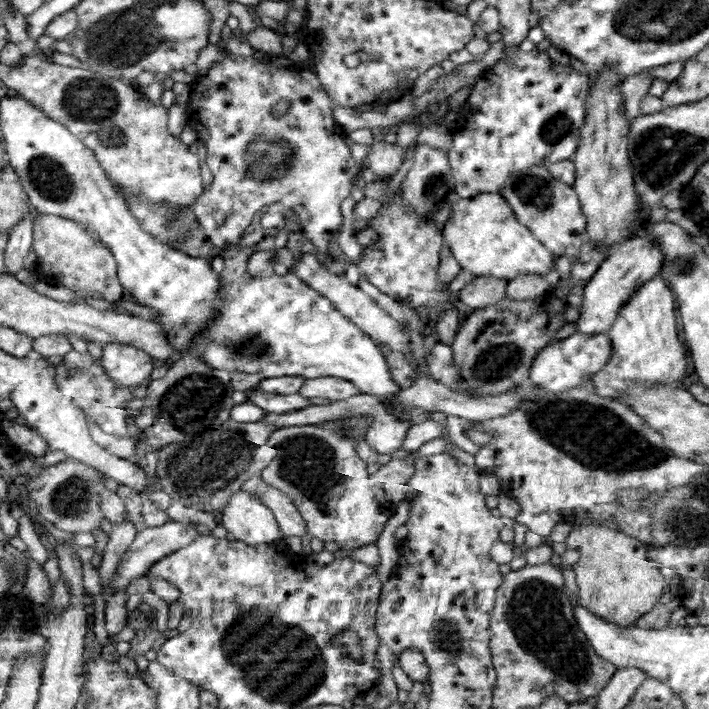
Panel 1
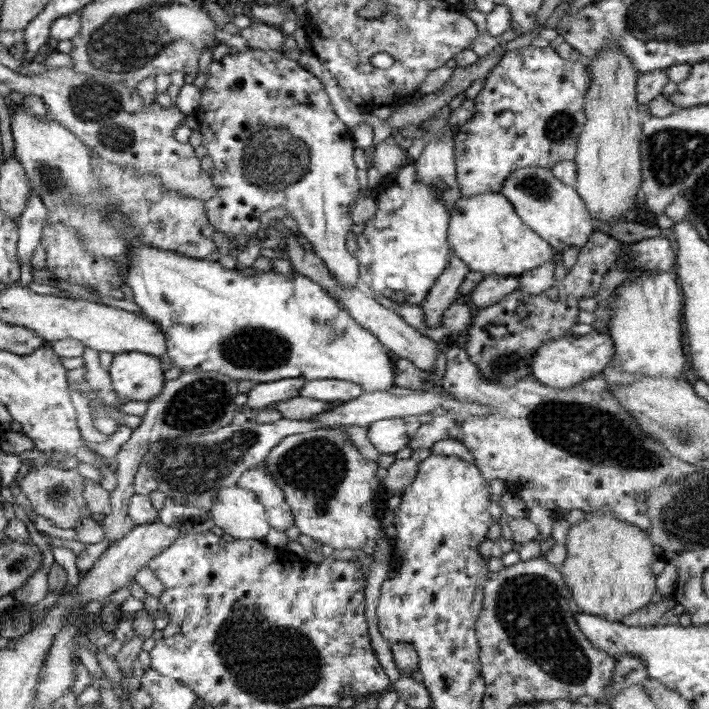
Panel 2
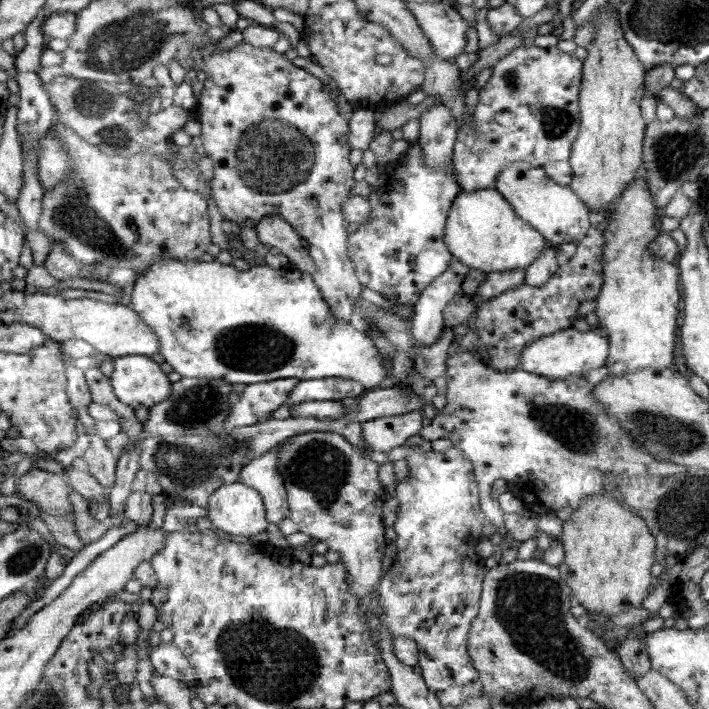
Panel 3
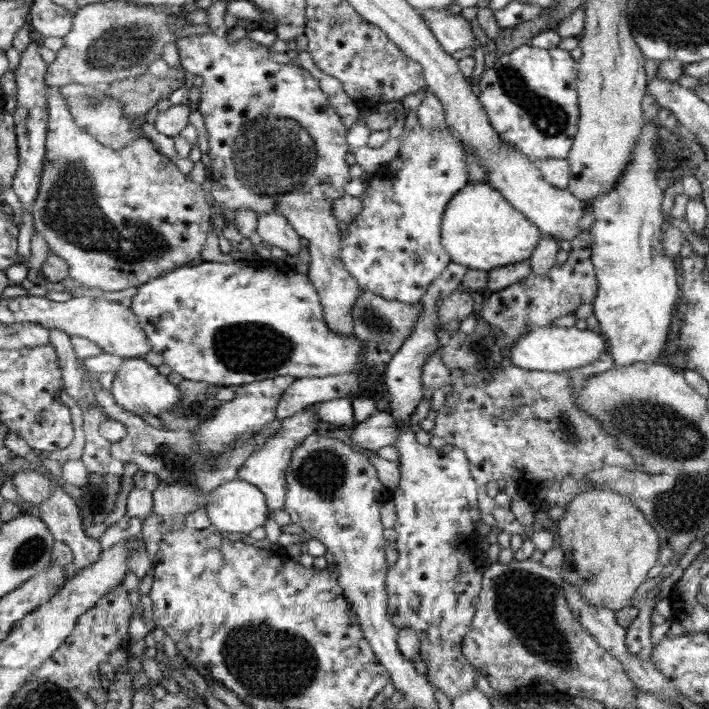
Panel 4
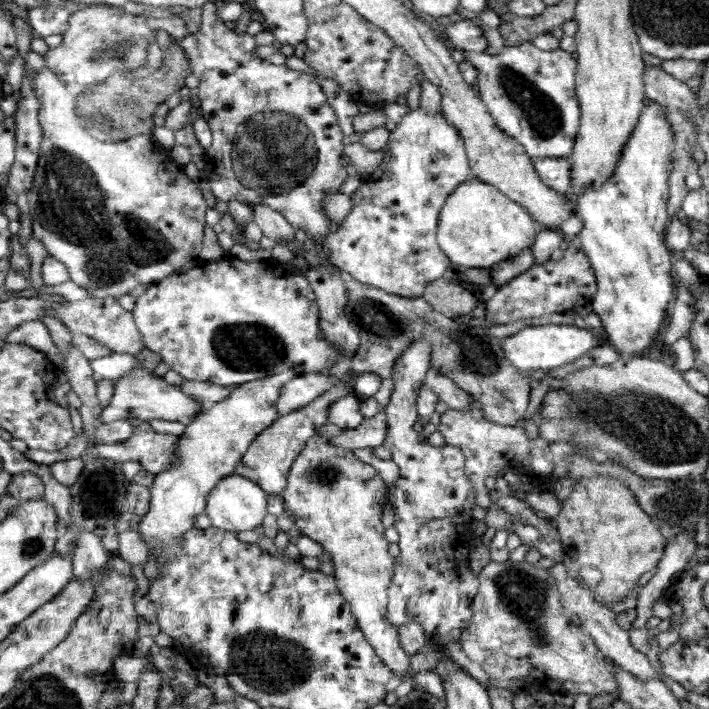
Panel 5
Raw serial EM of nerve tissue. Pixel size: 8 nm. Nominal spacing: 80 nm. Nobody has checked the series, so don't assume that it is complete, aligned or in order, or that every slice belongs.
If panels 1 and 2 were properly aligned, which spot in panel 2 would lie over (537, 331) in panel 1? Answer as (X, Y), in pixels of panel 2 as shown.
(544, 333)

